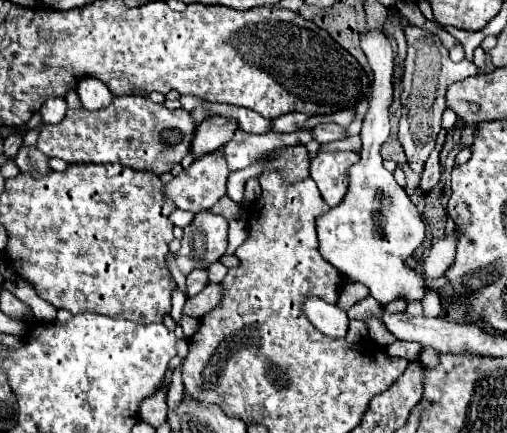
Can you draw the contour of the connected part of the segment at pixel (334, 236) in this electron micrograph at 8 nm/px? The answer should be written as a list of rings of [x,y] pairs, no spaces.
[[[364,25],[360,35],[360,47],[374,71],[374,85],[368,95],[368,113],[360,133],[362,151],[360,161],[348,169],[348,193],[344,201],[316,219],[320,255],[336,269],[340,269],[344,277],[350,277],[356,283],[364,283],[370,289],[370,295],[382,305],[396,297],[414,301],[424,297],[426,285],[420,275],[404,265],[404,259],[408,259],[424,241],[424,223],[406,191],[396,183],[394,175],[382,167],[380,157],[380,147],[390,135],[388,107],[392,105],[394,95],[394,53],[382,29],[370,31],[368,25]]]

